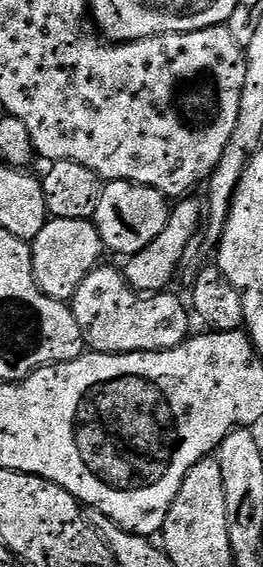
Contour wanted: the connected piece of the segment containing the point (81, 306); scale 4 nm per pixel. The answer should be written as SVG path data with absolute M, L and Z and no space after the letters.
M99 265L76 289L72 310L80 325L82 340L90 351L123 355L129 351L167 351L191 338L191 312L169 290L157 293L136 291L125 274L114 267Z

